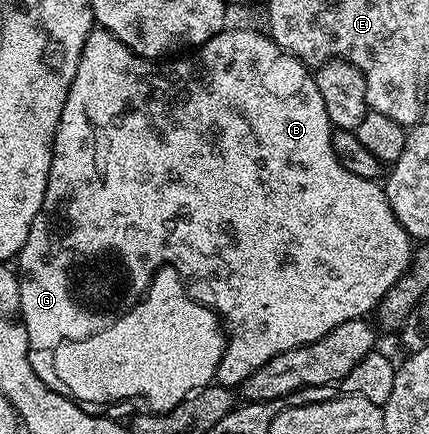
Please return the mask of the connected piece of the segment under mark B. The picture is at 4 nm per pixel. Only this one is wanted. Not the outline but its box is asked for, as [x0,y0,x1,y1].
[17,25,413,384]

